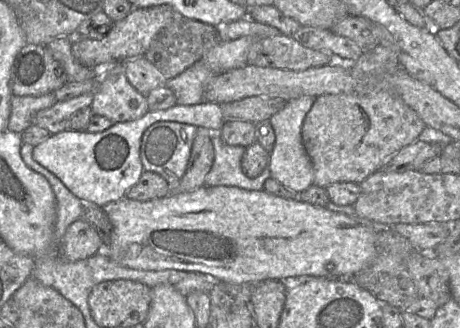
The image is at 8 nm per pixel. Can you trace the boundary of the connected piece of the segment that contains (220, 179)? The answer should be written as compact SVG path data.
M211 130L210 138L214 146L214 160L206 175L205 186L232 186L246 190L258 191L264 188L264 182L271 177L269 164L262 173L255 177L247 177L241 167L246 148L241 145L224 143L220 130Z

